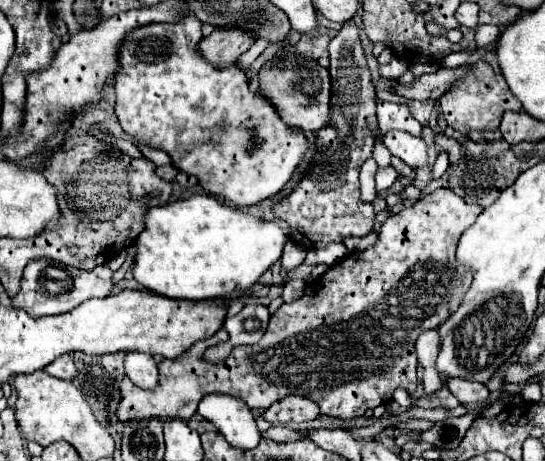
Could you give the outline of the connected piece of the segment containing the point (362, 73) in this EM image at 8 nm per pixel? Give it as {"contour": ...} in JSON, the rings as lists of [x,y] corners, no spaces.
{"contour":[[[348,19],[338,35],[330,41],[328,45],[330,51],[330,77],[332,77],[332,111],[334,111],[334,127],[326,127],[318,131],[318,151],[312,161],[312,171],[316,173],[316,183],[312,183],[310,175],[280,203],[274,205],[272,213],[278,219],[284,219],[290,225],[290,237],[294,243],[306,247],[306,249],[320,249],[328,247],[330,243],[342,243],[346,237],[364,237],[372,231],[374,225],[374,209],[372,213],[362,213],[364,205],[360,199],[360,181],[358,181],[358,171],[360,165],[370,157],[374,139],[366,135],[366,123],[376,117],[376,91],[374,91],[374,81],[368,69],[366,53],[360,41],[360,27],[356,19]]]}

